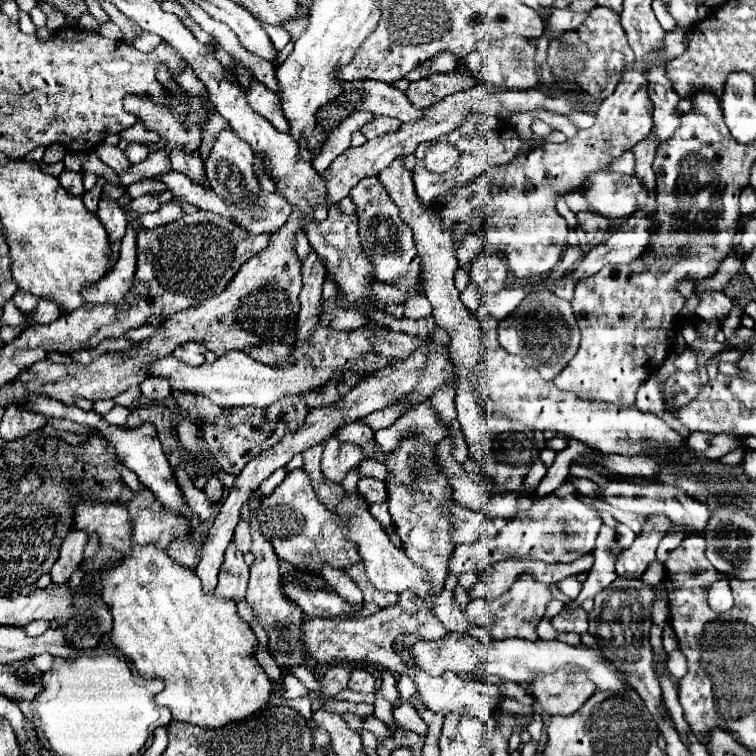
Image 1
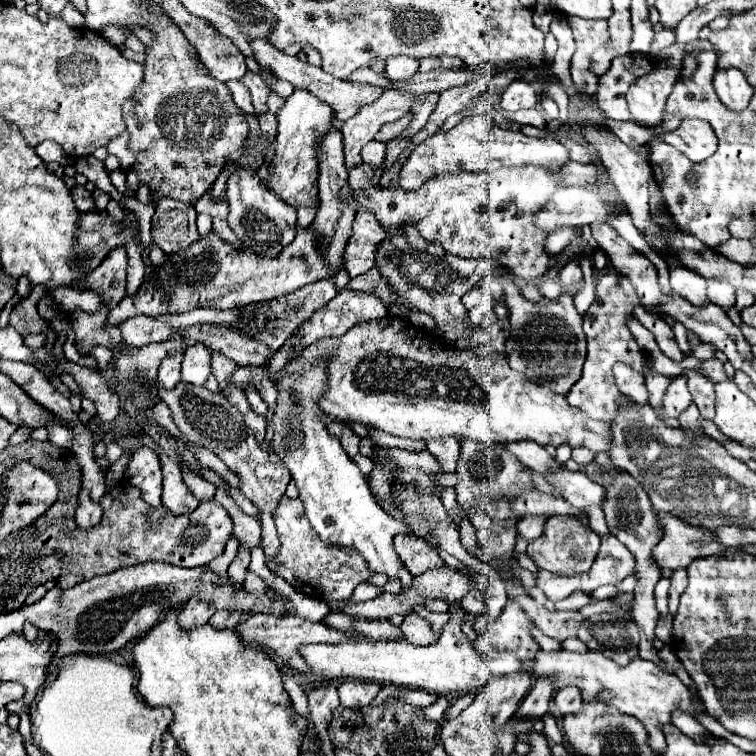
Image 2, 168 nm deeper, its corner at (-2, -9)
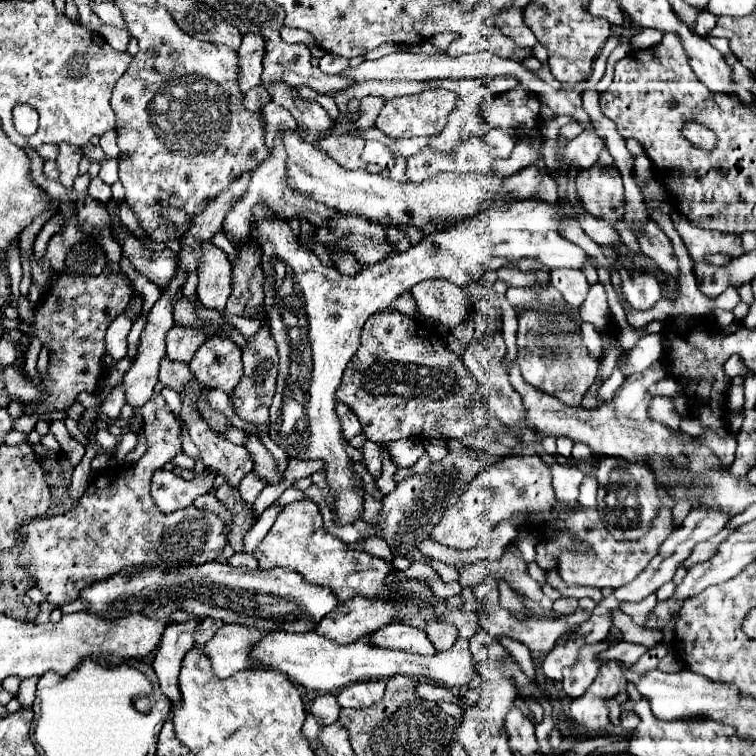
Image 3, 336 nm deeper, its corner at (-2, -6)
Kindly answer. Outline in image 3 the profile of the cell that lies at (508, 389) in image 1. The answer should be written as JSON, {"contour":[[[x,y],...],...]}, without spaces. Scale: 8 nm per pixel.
{"contour":[[[376,313],[374,317],[368,317],[366,319],[366,323],[364,323],[364,327],[362,327],[362,335],[360,335],[360,347],[358,347],[358,351],[354,353],[354,357],[350,359],[350,365],[346,367],[346,371],[344,371],[344,375],[342,375],[342,383],[340,383],[340,387],[338,387],[338,401],[340,403],[344,403],[344,405],[348,405],[354,413],[356,413],[356,417],[360,419],[360,423],[362,423],[362,429],[364,429],[364,435],[370,439],[370,441],[374,441],[374,443],[386,443],[386,441],[396,441],[396,439],[406,439],[406,437],[414,437],[414,439],[464,439],[464,437],[468,437],[468,435],[472,435],[474,433],[474,429],[478,429],[478,425],[474,423],[474,401],[480,401],[480,399],[476,399],[476,381],[468,375],[468,371],[466,371],[466,367],[464,367],[464,363],[460,361],[460,357],[454,353],[454,351],[450,351],[448,349],[448,345],[442,341],[442,337],[438,337],[436,335],[438,331],[434,329],[434,327],[430,327],[430,325],[426,325],[426,323],[416,323],[414,319],[410,319],[410,317],[406,317],[406,315],[402,315],[402,313]]]}

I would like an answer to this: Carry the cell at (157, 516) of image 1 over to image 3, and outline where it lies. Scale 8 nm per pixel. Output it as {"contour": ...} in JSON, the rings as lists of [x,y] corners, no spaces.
{"contour":[[[154,393],[152,399],[140,409],[140,415],[144,419],[144,435],[148,439],[148,451],[146,455],[134,463],[134,465],[116,465],[110,467],[98,475],[92,477],[88,489],[78,501],[78,507],[74,507],[68,513],[54,515],[54,517],[38,517],[30,521],[30,525],[24,527],[24,551],[20,555],[20,565],[28,567],[32,571],[32,579],[36,581],[38,589],[46,595],[46,599],[52,605],[64,605],[78,597],[78,589],[82,589],[88,583],[94,583],[98,579],[112,577],[114,573],[122,569],[134,569],[138,565],[158,565],[160,569],[178,569],[186,565],[202,565],[206,561],[214,561],[224,545],[226,529],[224,521],[210,511],[200,511],[194,507],[174,511],[170,515],[162,513],[152,497],[150,497],[150,479],[152,473],[158,467],[164,467],[168,461],[174,459],[176,453],[180,453],[180,425],[174,417],[174,413],[166,407],[160,393]]]}

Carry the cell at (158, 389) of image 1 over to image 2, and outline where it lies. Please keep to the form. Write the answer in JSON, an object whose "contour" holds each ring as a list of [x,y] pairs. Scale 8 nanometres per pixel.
{"contour":[[[170,356],[166,360],[162,360],[160,368],[158,368],[158,378],[156,384],[162,384],[164,388],[174,388],[180,382],[180,364],[182,364],[182,356]]]}

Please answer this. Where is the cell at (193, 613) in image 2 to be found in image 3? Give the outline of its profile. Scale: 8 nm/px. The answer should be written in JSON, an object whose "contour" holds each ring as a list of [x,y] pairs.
{"contour":[[[194,619],[194,621],[186,621],[186,623],[168,625],[162,635],[160,649],[154,657],[152,667],[158,675],[162,693],[170,701],[180,699],[180,691],[178,691],[180,663],[182,663],[182,657],[186,655],[186,651],[190,651],[194,647],[194,631],[196,631],[198,623],[200,621]]]}

